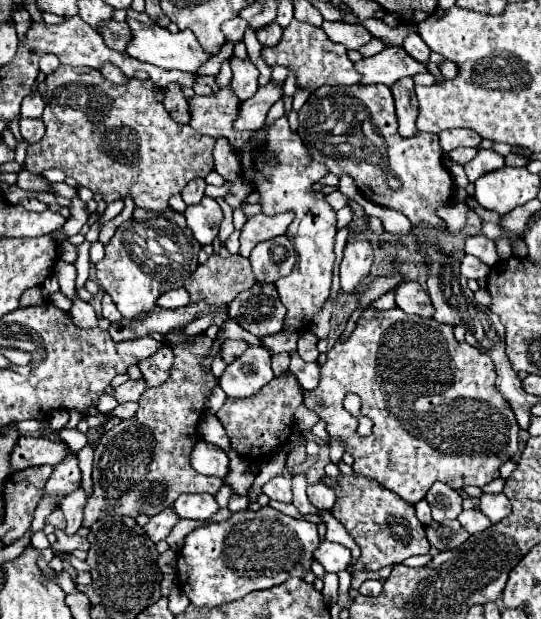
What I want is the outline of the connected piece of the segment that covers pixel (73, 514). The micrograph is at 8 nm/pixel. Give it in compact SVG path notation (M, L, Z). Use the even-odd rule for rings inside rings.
M78 485L70 495L64 497L64 501L60 503L60 509L64 511L64 517L66 517L66 533L72 535L76 533L80 527L82 527L82 509L86 505L86 489L82 485Z

